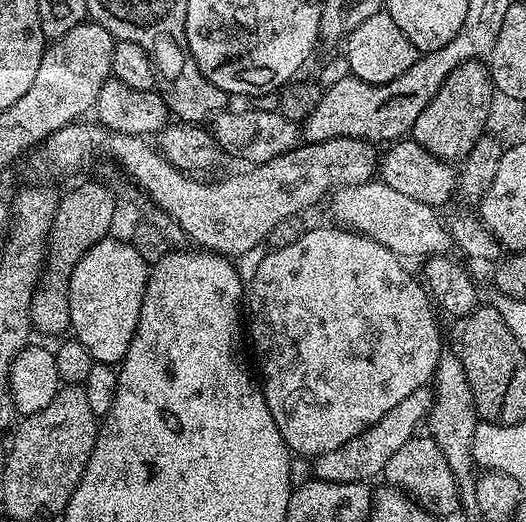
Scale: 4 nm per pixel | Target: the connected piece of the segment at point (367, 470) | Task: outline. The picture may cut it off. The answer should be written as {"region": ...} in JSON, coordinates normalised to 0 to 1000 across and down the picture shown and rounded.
{"region":[[[816,741],[797,743],[779,755],[778,762],[764,762],[755,778],[749,778],[740,791],[730,793],[711,816],[700,818],[688,831],[675,833],[663,847],[654,847],[637,862],[622,864],[620,870],[599,875],[593,900],[603,918],[639,925],[696,923],[703,914],[724,910],[741,881],[743,872],[768,854],[781,835],[793,830],[791,816],[812,799],[816,784],[821,782],[821,749]]]}

